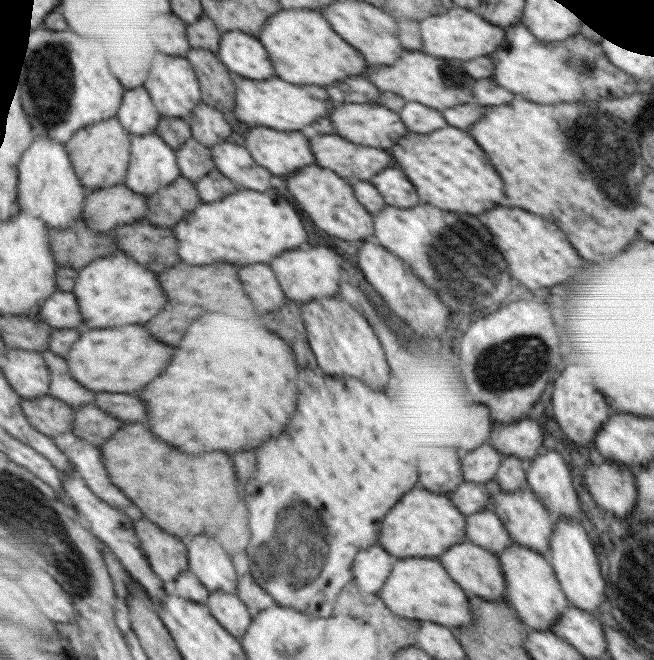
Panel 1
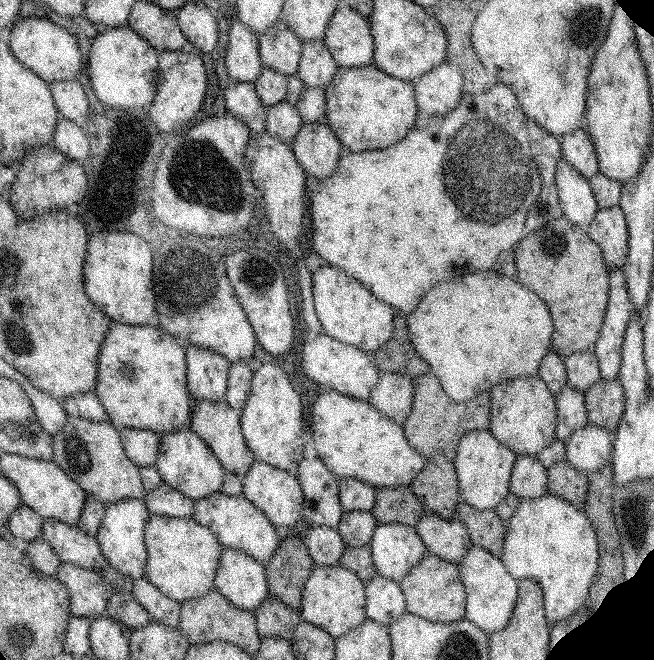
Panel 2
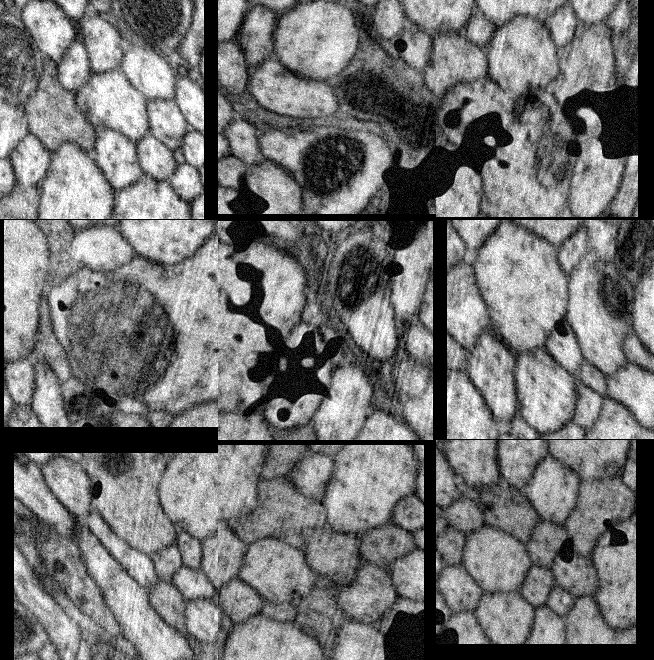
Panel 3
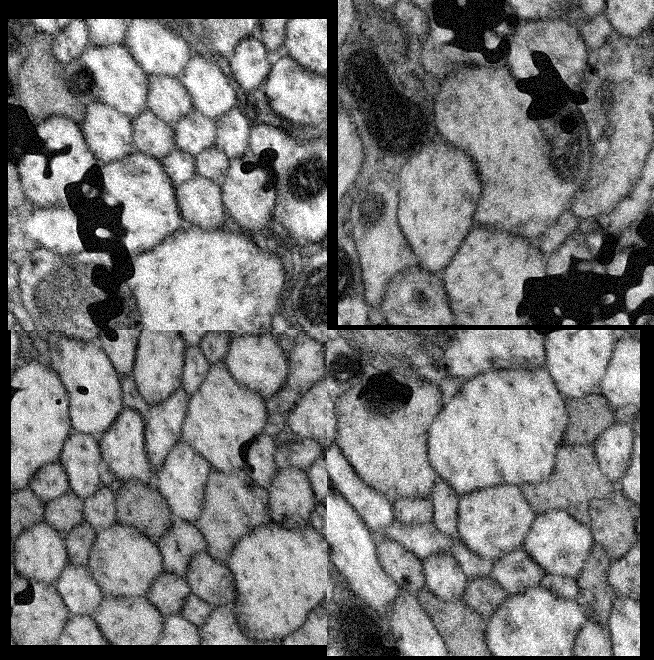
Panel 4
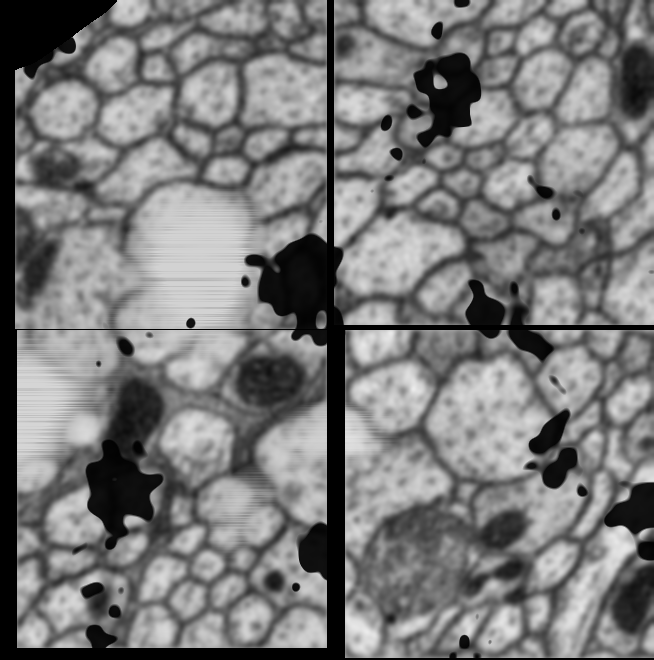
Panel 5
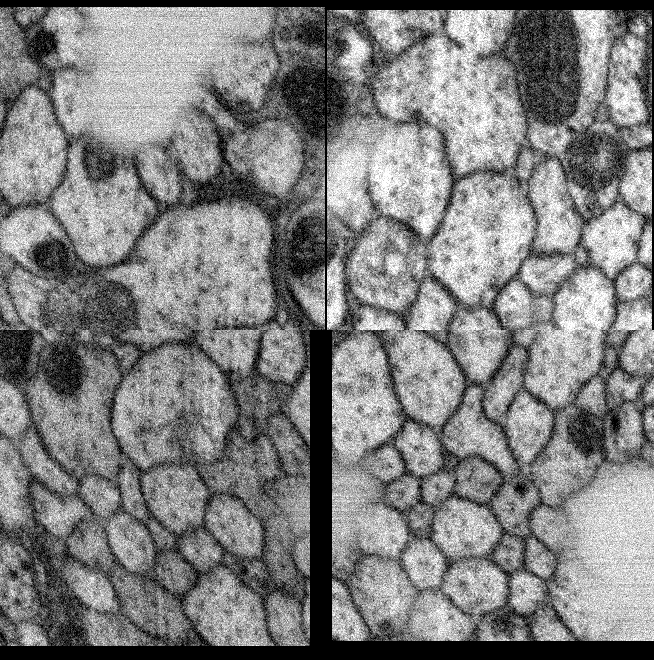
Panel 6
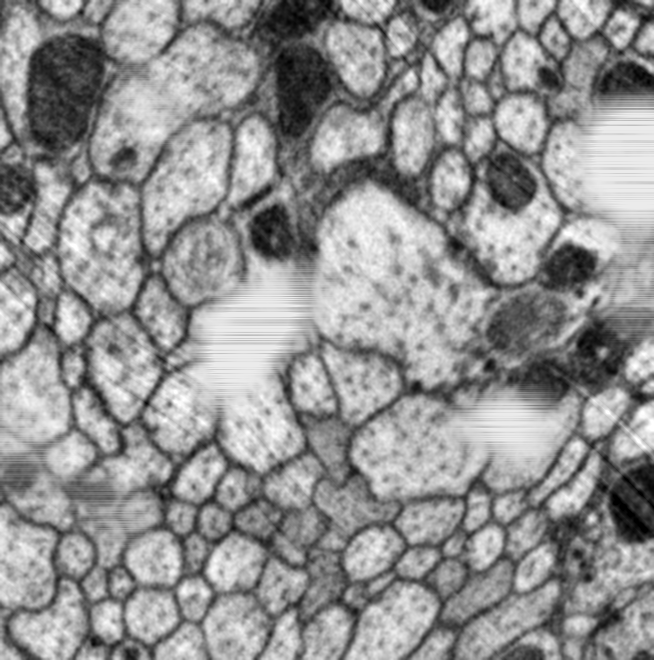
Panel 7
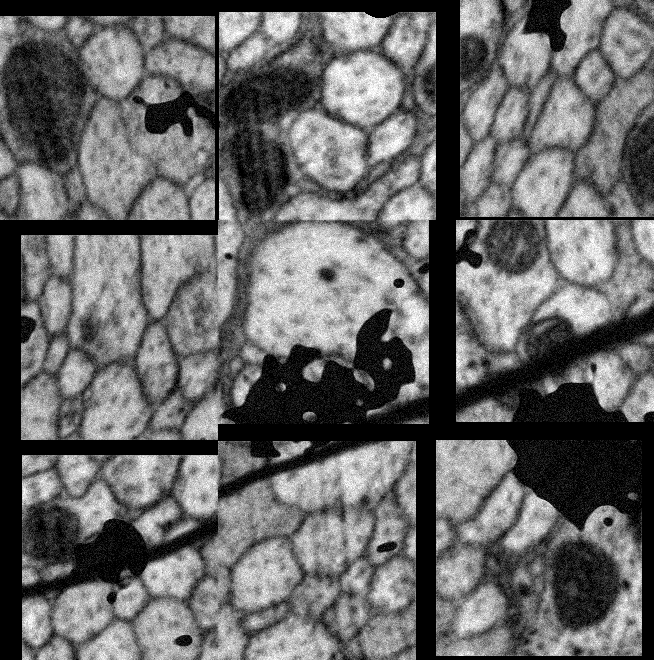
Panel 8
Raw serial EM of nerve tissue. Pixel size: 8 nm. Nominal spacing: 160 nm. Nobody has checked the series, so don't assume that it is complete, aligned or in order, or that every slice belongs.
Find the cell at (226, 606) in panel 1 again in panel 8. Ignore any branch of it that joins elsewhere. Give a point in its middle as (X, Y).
(606, 375)

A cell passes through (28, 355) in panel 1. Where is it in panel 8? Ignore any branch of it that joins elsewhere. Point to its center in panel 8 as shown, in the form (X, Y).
(391, 588)

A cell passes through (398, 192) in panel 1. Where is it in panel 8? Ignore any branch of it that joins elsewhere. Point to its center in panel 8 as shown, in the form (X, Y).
(197, 319)

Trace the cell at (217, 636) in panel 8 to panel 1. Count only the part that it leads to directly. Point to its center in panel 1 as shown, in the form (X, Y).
(44, 183)

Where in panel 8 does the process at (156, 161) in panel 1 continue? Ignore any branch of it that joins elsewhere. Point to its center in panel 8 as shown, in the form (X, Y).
(170, 569)

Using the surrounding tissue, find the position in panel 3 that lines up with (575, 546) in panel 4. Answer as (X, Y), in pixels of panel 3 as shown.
(286, 567)

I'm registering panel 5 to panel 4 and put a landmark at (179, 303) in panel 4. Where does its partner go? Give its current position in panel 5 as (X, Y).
(372, 496)

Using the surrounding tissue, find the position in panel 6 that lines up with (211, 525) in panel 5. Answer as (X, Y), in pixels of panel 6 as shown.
(182, 131)

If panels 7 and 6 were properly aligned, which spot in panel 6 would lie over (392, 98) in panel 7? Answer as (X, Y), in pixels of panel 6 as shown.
(208, 101)

